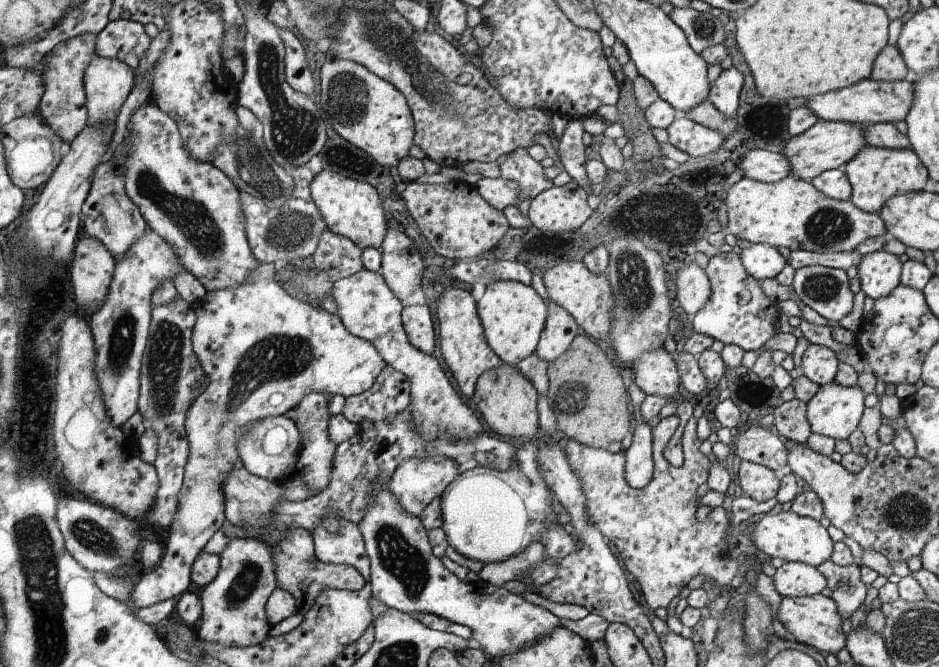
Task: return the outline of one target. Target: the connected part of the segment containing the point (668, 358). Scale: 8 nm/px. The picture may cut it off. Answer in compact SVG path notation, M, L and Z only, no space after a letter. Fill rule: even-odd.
M658 348L655 353L646 353L633 368L635 383L648 396L664 396L668 402L676 398L676 390L680 384L679 370L672 362L672 356L665 348ZM640 366L646 366L646 370L639 370Z

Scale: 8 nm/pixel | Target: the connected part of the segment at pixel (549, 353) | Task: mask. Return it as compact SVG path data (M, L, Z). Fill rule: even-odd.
M549 302L549 317L546 328L539 340L538 349L535 351L546 364L560 358L571 347L578 337L579 324L564 308Z

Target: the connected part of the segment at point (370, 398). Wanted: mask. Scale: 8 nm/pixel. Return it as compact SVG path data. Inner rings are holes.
M388 365L371 389L345 398L341 414L358 426L366 419L379 422L406 410L411 402L410 396L408 378Z

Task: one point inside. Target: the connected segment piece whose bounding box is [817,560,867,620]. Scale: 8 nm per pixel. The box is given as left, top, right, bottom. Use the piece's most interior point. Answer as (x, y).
(849, 591)

